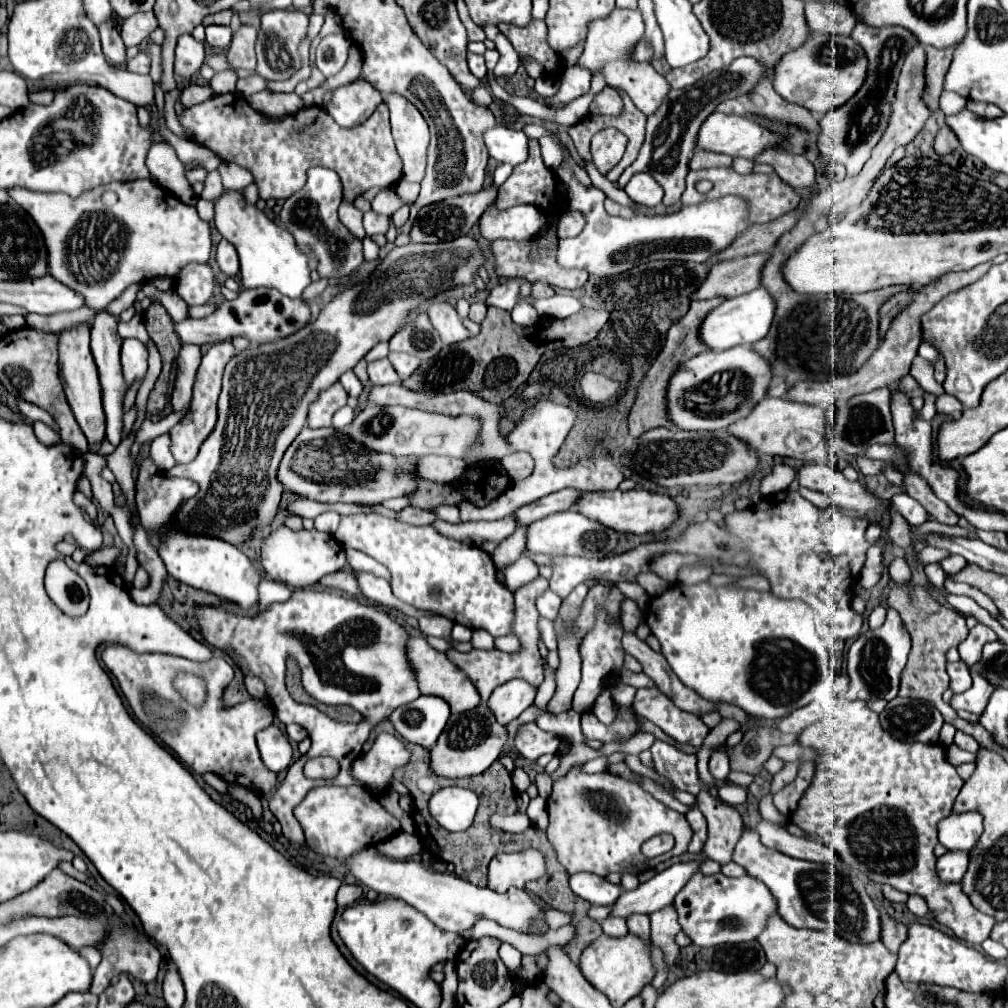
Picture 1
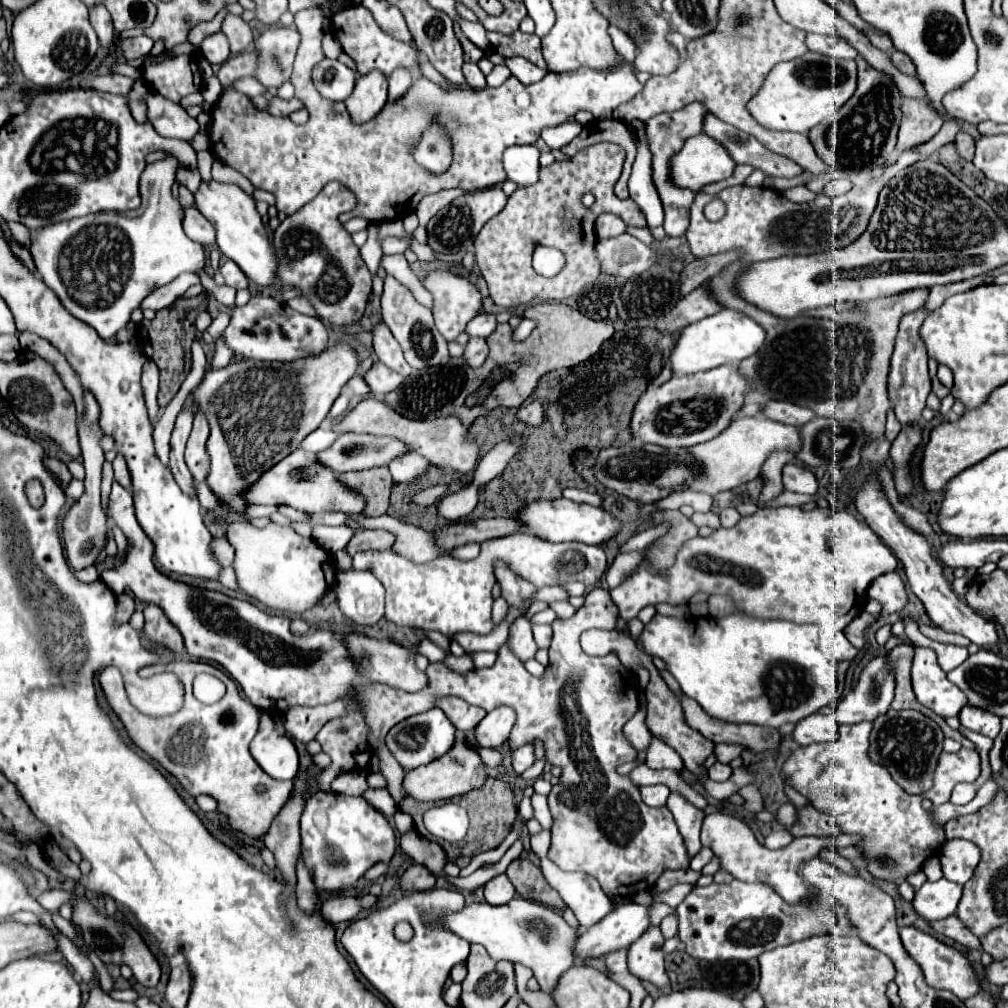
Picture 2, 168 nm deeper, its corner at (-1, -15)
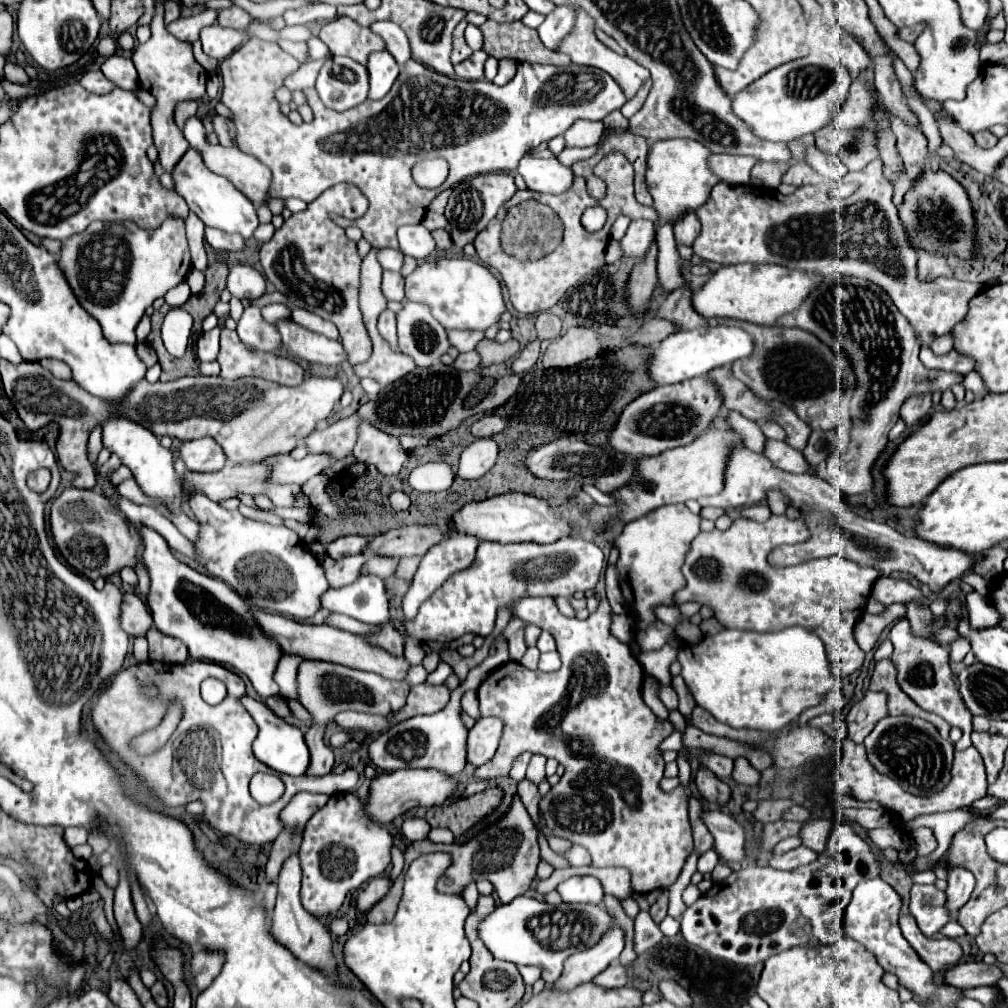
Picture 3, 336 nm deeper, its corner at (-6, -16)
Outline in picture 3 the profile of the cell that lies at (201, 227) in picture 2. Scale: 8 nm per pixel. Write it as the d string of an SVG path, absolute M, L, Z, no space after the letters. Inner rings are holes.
M205 228L205 240L215 250L223 250L223 252L243 252L247 248L247 242L239 234L227 234L215 228Z

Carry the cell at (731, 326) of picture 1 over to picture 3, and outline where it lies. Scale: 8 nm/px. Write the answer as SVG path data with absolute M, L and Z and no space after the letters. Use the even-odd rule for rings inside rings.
M709 326L709 328L697 328L687 332L675 332L667 336L651 354L649 358L649 378L657 386L683 382L689 378L700 378L707 375L709 370L717 366L731 366L737 358L749 356L753 350L751 336L737 328L737 326Z

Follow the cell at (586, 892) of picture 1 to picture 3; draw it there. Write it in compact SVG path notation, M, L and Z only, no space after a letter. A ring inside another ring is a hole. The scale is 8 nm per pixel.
M573 876L557 886L563 902L595 902L603 900L603 886L595 876Z

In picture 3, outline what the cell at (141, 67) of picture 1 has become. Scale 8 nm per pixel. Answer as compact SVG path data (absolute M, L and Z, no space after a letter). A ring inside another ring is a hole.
M87 72L81 80L81 86L93 94L107 94L111 92L115 86L103 76L103 72Z

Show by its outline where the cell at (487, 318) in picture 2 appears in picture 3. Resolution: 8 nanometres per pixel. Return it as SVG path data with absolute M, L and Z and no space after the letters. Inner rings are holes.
M447 330L447 338L449 338L449 344L463 354L463 352L475 350L475 346L483 340L483 332L479 332L479 330Z

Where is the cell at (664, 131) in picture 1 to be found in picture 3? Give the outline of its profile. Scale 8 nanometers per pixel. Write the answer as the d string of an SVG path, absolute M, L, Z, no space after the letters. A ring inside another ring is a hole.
M687 212L677 224L675 224L675 240L683 246L691 246L695 242L695 238L699 236L701 224L695 216L695 212Z

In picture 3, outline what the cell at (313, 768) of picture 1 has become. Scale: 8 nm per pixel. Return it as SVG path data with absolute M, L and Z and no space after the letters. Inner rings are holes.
M187 660L185 664L161 664L161 662L143 662L143 664L135 664L129 668L123 668L121 672L117 672L109 686L105 688L105 692L99 696L95 708L93 708L93 726L95 732L103 738L103 742L123 760L123 764L127 764L139 778L141 782L151 790L151 794L163 804L163 806L185 806L193 800L203 802L205 810L203 810L203 818L209 822L209 826L213 826L215 830L235 836L243 842L249 844L267 844L273 842L279 832L283 830L283 824L279 824L279 812L289 804L289 800L299 794L299 792L311 792L311 794L337 794L341 792L351 792L355 790L357 782L359 782L359 772L349 768L343 774L325 774L325 776L285 776L285 794L269 806L261 806L257 804L251 794L249 794L249 780L253 774L257 772L271 772L273 770L269 766L265 766L263 762L259 762L253 752L251 752L251 744L257 738L257 724L251 718L251 714L243 708L243 704L239 702L239 696L245 694L245 682L231 670L227 670L221 664L215 662L203 662L203 660ZM209 676L217 676L221 682L225 682L227 686L227 698L216 706L211 706L207 702L203 702L201 694L199 694L199 684L201 680L209 678ZM145 686L157 686L159 690L159 698L151 700L143 694ZM167 700L175 700L181 704L183 710L183 718L173 734L173 738L167 742L165 748L161 748L159 752L155 752L153 756L137 756L133 754L133 750L129 748L129 742L135 734L141 734L153 726L157 726L161 722L161 718L167 712Z

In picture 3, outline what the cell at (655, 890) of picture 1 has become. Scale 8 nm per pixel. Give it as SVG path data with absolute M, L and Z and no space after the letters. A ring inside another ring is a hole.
M615 926L607 934L603 934L603 938L595 946L567 958L563 974L559 976L559 980L555 980L555 984L551 984L551 988L567 992L583 982L591 982L609 964L619 960L621 950L623 950L623 932L619 926Z

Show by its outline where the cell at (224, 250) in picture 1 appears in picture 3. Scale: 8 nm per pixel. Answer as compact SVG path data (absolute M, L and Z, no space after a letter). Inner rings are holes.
M235 264L231 266L227 278L227 290L243 300L243 298L261 298L267 292L267 282L261 272L257 272L249 264Z

